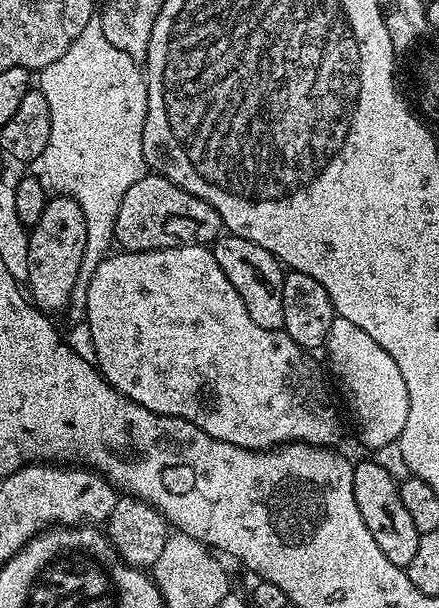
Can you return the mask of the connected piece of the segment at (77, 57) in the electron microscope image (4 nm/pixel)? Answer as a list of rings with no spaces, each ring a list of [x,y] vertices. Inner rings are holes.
[[[98,16],[91,18],[88,24],[84,24],[84,32],[80,32],[80,36],[76,36],[76,40],[72,40],[68,52],[64,52],[64,56],[60,56],[60,60],[48,64],[40,71],[40,78],[42,78],[42,83],[40,83],[41,92],[48,100],[48,108],[52,108],[52,136],[48,136],[48,148],[41,156],[40,166],[46,169],[46,174],[44,173],[45,181],[53,189],[55,186],[58,189],[55,191],[59,195],[76,200],[76,204],[80,204],[80,212],[84,212],[84,224],[88,228],[88,240],[84,244],[84,260],[80,264],[80,276],[76,280],[76,288],[72,292],[69,304],[71,311],[75,310],[78,316],[82,316],[86,312],[88,284],[92,280],[96,268],[100,268],[102,261],[115,249],[114,229],[116,228],[117,214],[120,212],[121,200],[124,199],[124,194],[128,188],[131,188],[132,184],[140,180],[148,170],[146,157],[144,156],[144,148],[142,147],[142,133],[144,132],[144,124],[146,123],[146,79],[144,77],[143,67],[139,65],[136,59],[128,56],[120,48],[116,48],[116,44],[112,44],[108,40],[108,36],[104,36],[102,19]]]

